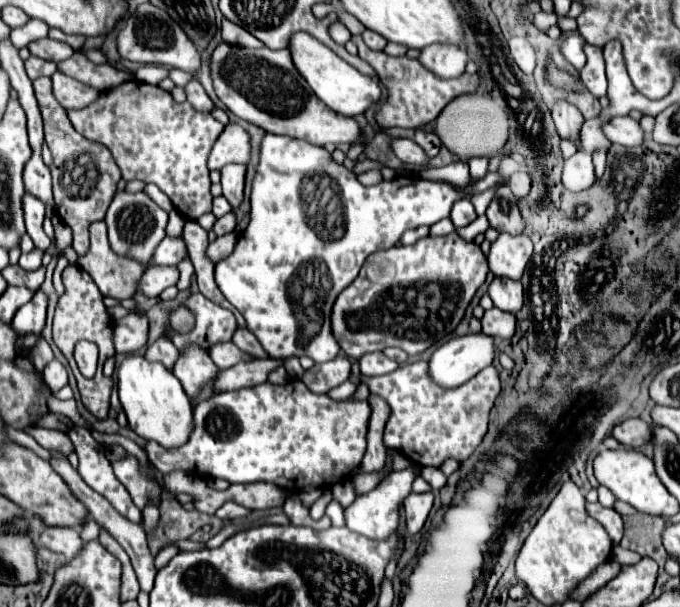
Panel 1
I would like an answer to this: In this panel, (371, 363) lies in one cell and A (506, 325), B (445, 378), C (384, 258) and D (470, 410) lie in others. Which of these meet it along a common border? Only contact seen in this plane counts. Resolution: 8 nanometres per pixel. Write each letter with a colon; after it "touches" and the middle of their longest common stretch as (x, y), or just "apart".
A: apart
B: apart
C: touches (369, 353)
D: touches (379, 375)

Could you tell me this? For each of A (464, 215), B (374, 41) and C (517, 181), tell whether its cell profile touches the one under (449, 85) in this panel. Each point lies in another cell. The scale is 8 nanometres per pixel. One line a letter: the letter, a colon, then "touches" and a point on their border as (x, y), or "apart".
A: apart
B: touches (368, 46)
C: apart

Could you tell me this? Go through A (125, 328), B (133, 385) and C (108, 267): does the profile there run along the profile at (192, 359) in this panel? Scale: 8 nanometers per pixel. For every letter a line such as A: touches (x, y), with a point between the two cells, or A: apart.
A: apart
B: touches (181, 386)
C: apart

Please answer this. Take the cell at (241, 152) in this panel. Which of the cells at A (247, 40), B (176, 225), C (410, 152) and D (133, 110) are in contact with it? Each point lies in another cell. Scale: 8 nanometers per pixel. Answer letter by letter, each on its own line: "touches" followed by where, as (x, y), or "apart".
A: apart
B: apart
C: apart
D: touches (212, 148)

